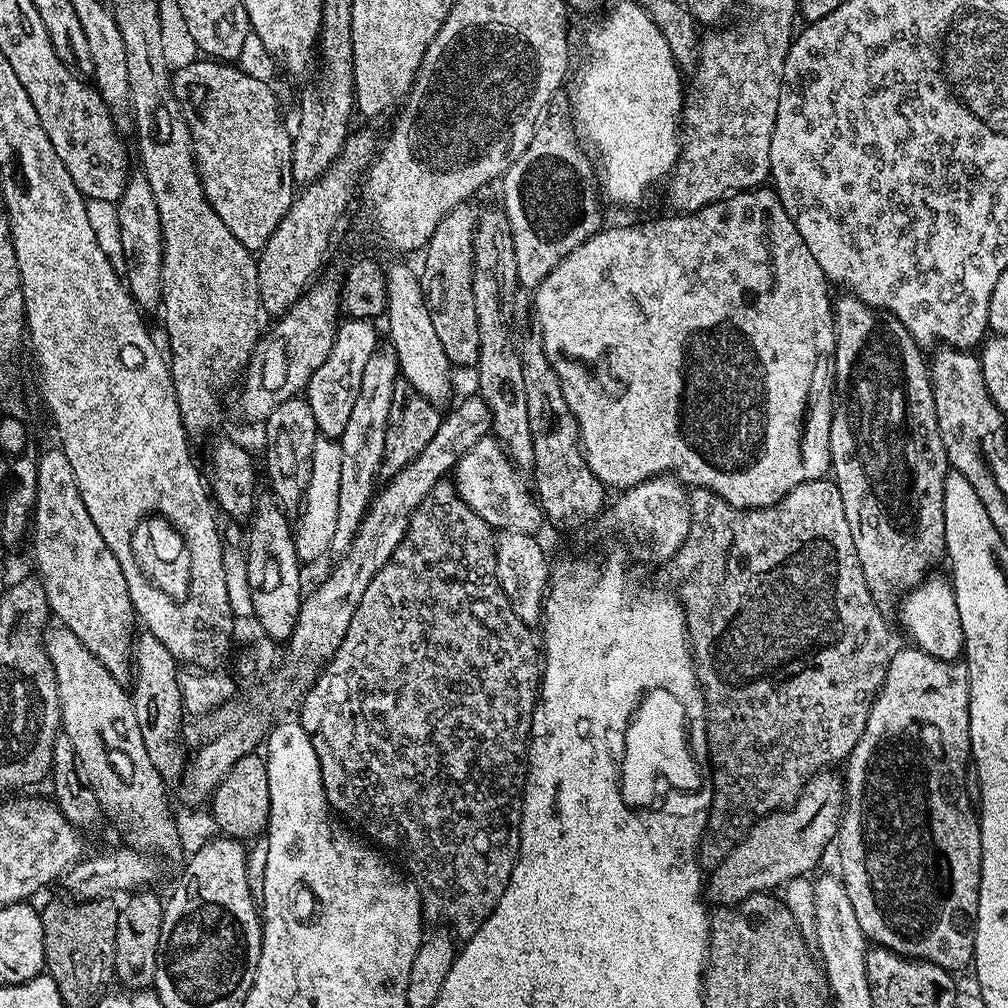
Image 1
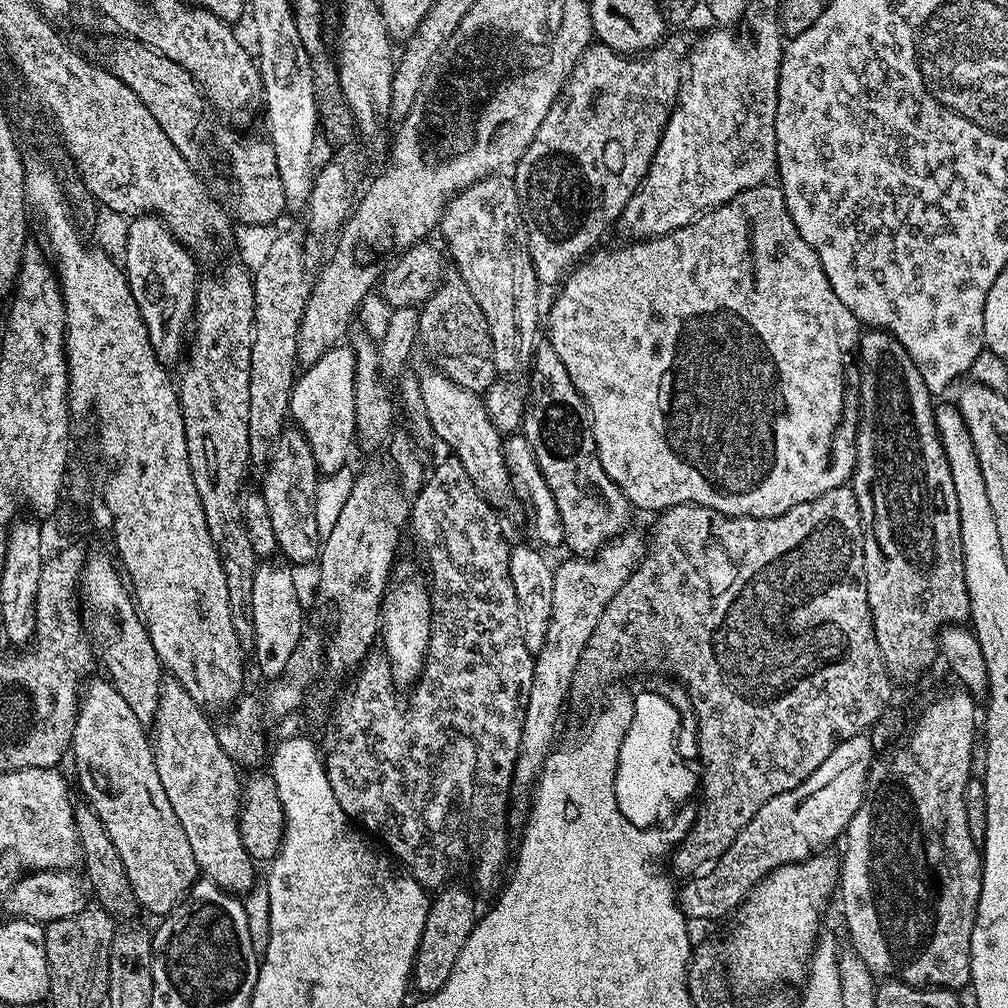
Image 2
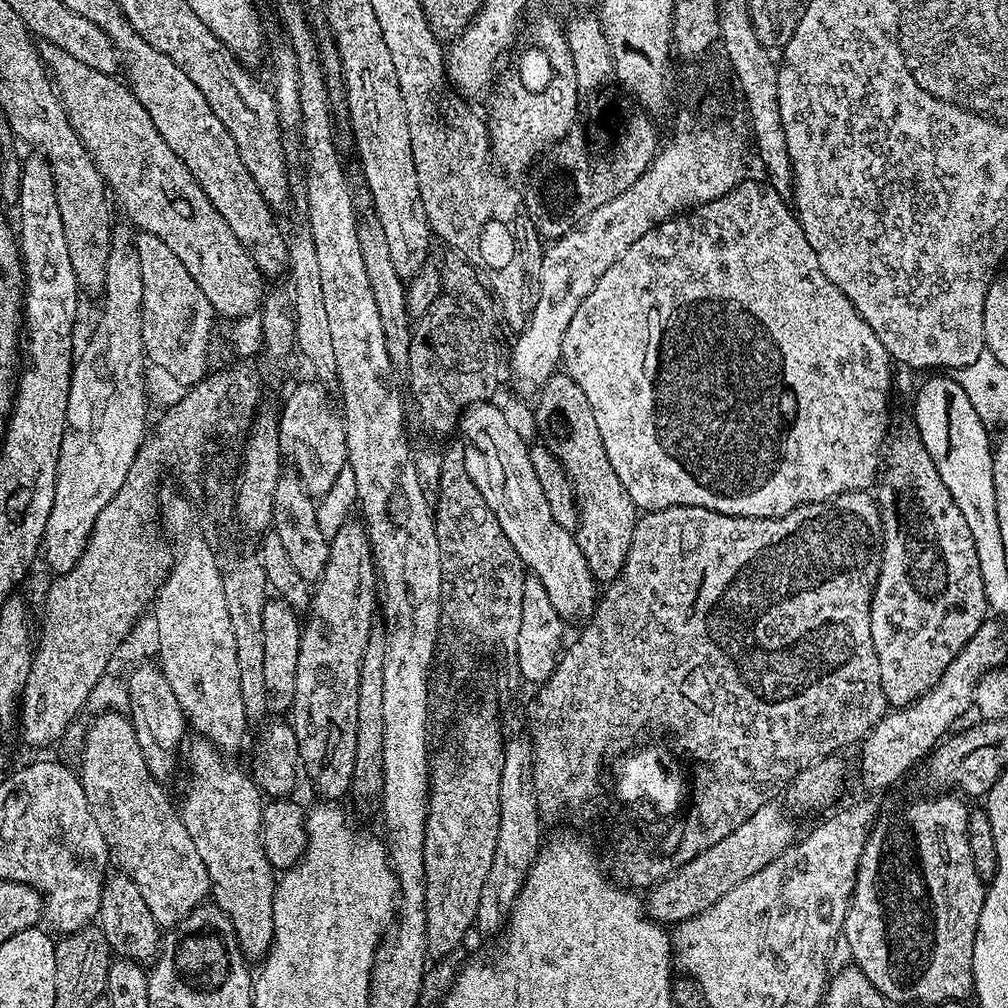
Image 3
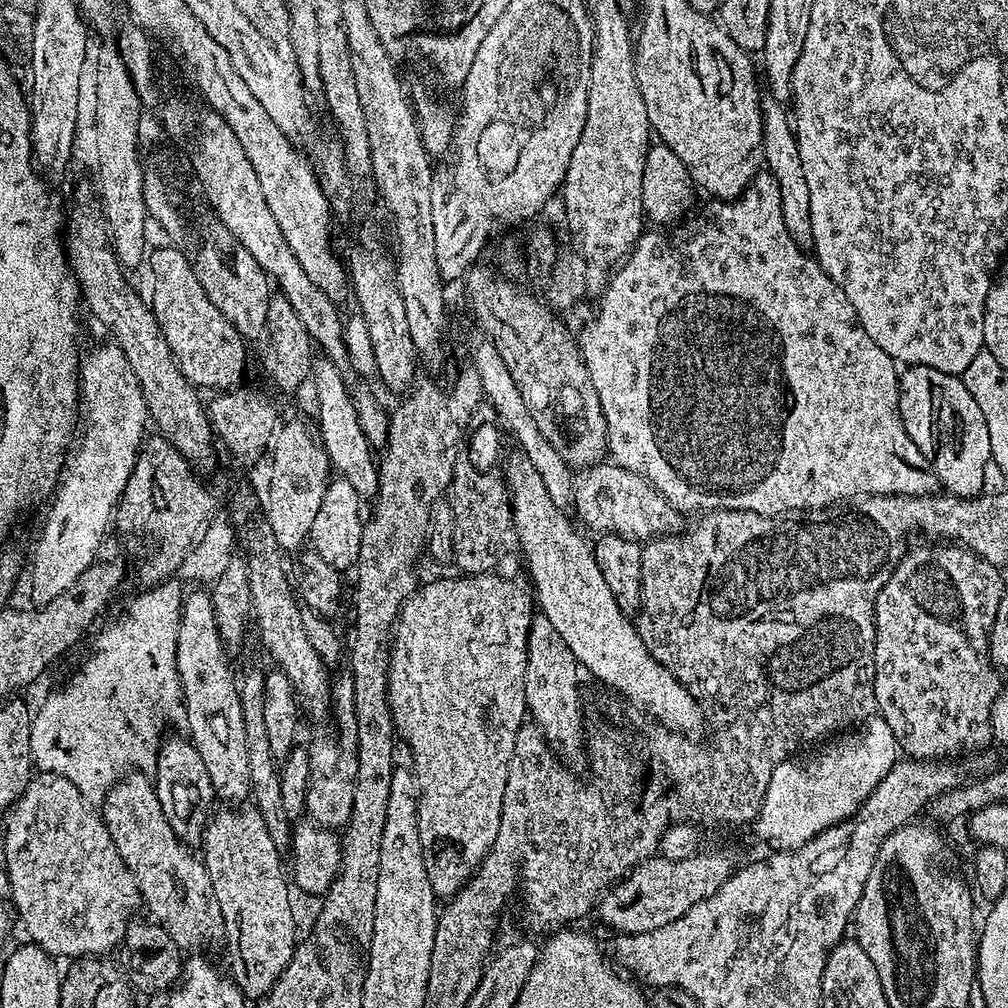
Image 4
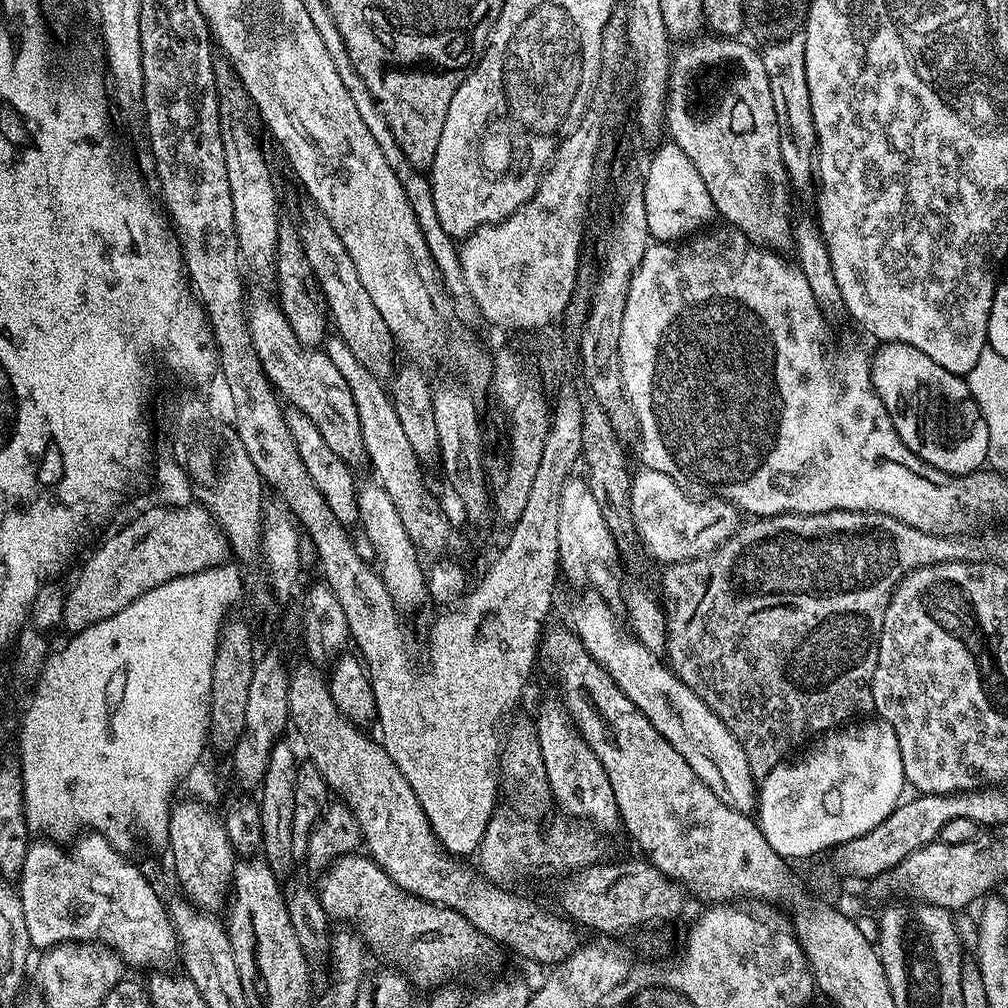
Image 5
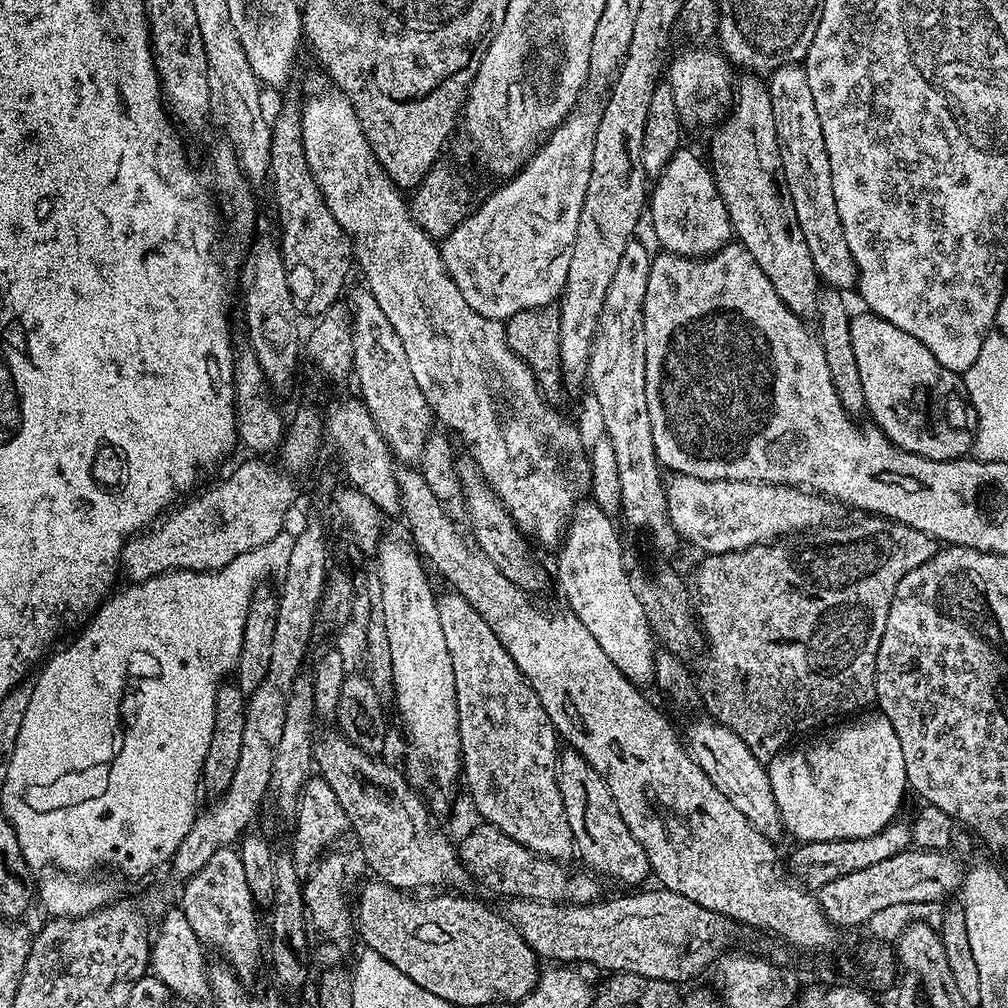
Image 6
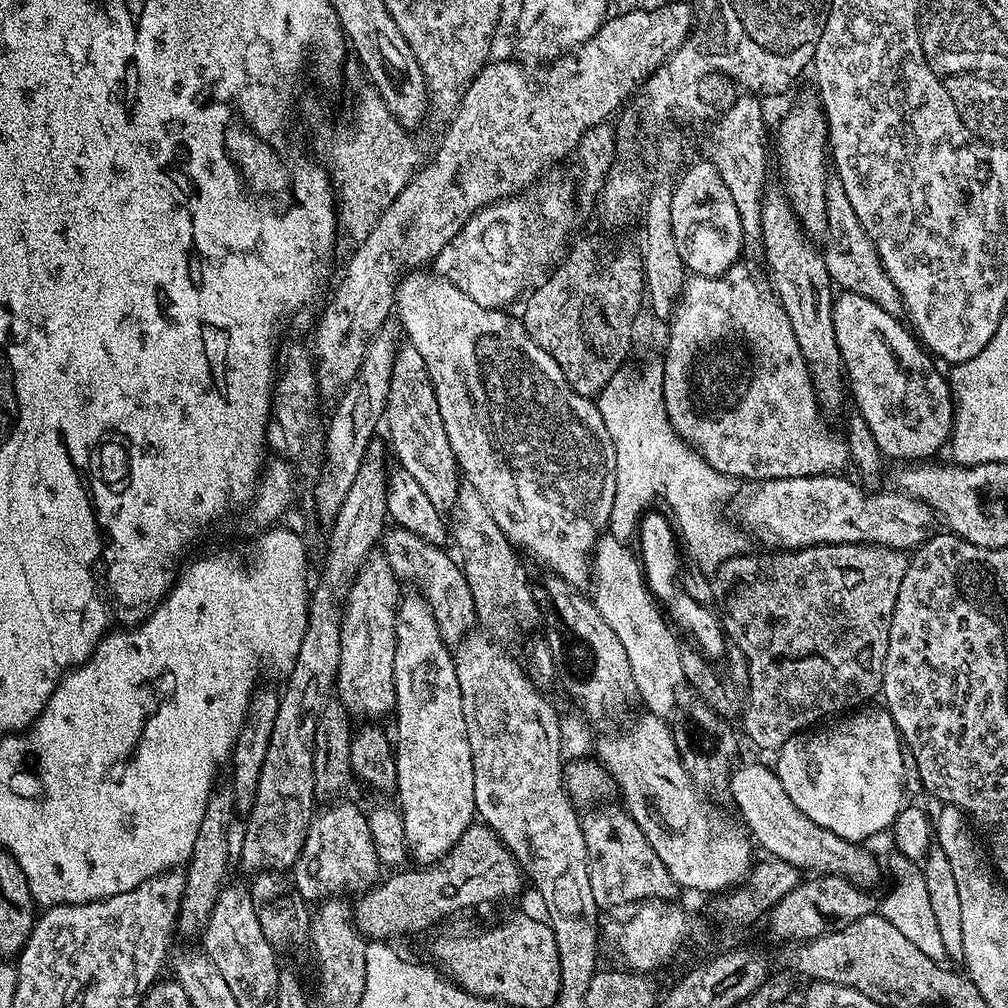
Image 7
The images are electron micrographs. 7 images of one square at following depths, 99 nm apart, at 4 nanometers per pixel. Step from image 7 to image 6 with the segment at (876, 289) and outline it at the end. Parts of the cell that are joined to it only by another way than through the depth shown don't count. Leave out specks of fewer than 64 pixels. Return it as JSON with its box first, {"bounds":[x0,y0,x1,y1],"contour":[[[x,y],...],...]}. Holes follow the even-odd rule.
{"bounds":[766,64,858,289],"contour":[[[787,64],[770,73],[766,83],[774,106],[786,186],[794,202],[794,214],[798,214],[798,226],[802,226],[802,238],[806,238],[806,246],[810,246],[810,258],[814,258],[816,272],[821,281],[831,288],[855,289],[858,284],[856,263],[850,254],[850,246],[846,246],[842,218],[838,218],[838,202],[834,202],[834,182],[830,174],[830,154],[826,154],[822,122],[818,122],[818,109],[814,106],[810,82],[806,82],[806,70],[800,64]]]}

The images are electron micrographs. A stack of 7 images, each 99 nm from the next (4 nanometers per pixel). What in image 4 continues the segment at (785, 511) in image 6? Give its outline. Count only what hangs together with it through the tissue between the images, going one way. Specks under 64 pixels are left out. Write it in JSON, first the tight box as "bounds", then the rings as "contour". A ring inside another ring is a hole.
{"bounds":[573,462,681,542],"contour":[[[603,462],[591,468],[581,468],[573,475],[573,503],[579,523],[598,534],[624,536],[637,542],[659,538],[681,531],[681,513],[649,480],[618,467],[614,462]]]}

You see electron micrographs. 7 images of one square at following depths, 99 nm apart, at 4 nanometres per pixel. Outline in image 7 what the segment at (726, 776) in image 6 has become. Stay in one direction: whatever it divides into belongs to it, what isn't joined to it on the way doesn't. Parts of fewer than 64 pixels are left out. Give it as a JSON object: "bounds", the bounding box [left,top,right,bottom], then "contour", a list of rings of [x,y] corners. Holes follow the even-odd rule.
{"bounds":[728,764,880,886],"contour":[[[764,764],[733,767],[732,775],[728,777],[728,792],[745,820],[743,823],[751,839],[759,847],[761,844],[768,856],[782,858],[782,862],[790,862],[801,870],[809,868],[812,874],[845,876],[864,886],[872,886],[879,878],[880,868],[875,858],[864,849],[867,847],[846,838],[838,838],[838,834],[818,826],[818,822],[810,822],[810,818],[806,818],[806,814],[802,814],[802,810],[790,802],[790,794],[786,794],[782,782],[769,765],[768,768]]]}

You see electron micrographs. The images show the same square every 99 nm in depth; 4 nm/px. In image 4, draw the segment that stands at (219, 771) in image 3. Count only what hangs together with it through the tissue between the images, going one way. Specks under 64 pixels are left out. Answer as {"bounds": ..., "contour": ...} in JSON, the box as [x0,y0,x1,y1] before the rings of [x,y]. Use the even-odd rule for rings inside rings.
{"bounds":[202,806,296,1002],"contour":[[[254,806],[225,809],[225,812],[217,811],[204,828],[202,863],[210,874],[218,907],[222,909],[232,981],[240,987],[245,1001],[257,1002],[278,982],[295,952],[296,916],[288,897],[286,864],[280,861],[281,849],[276,847],[274,838],[270,838],[262,814]]]}

